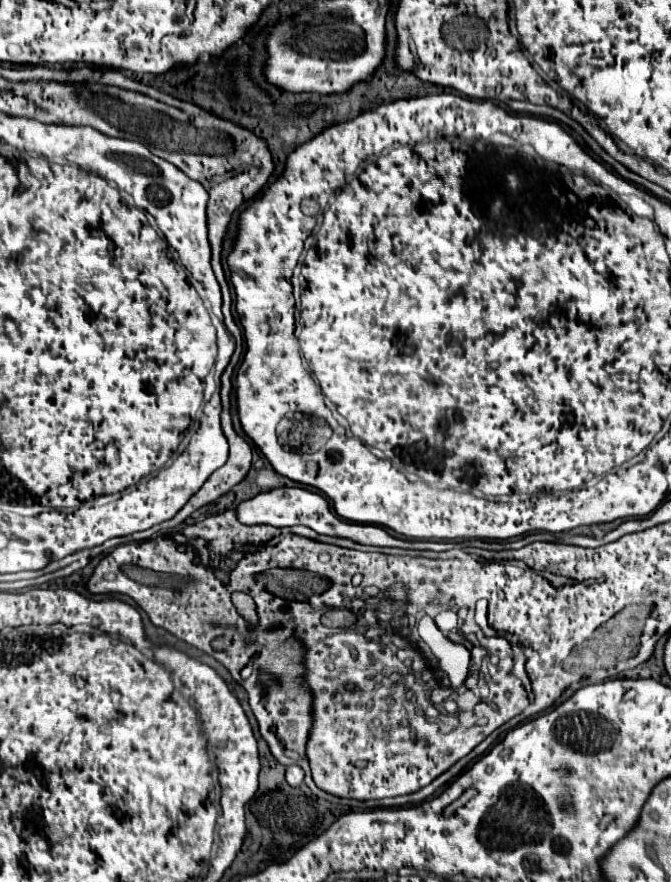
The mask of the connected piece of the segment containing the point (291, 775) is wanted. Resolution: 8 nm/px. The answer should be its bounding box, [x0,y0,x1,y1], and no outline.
[286,765,304,787]

